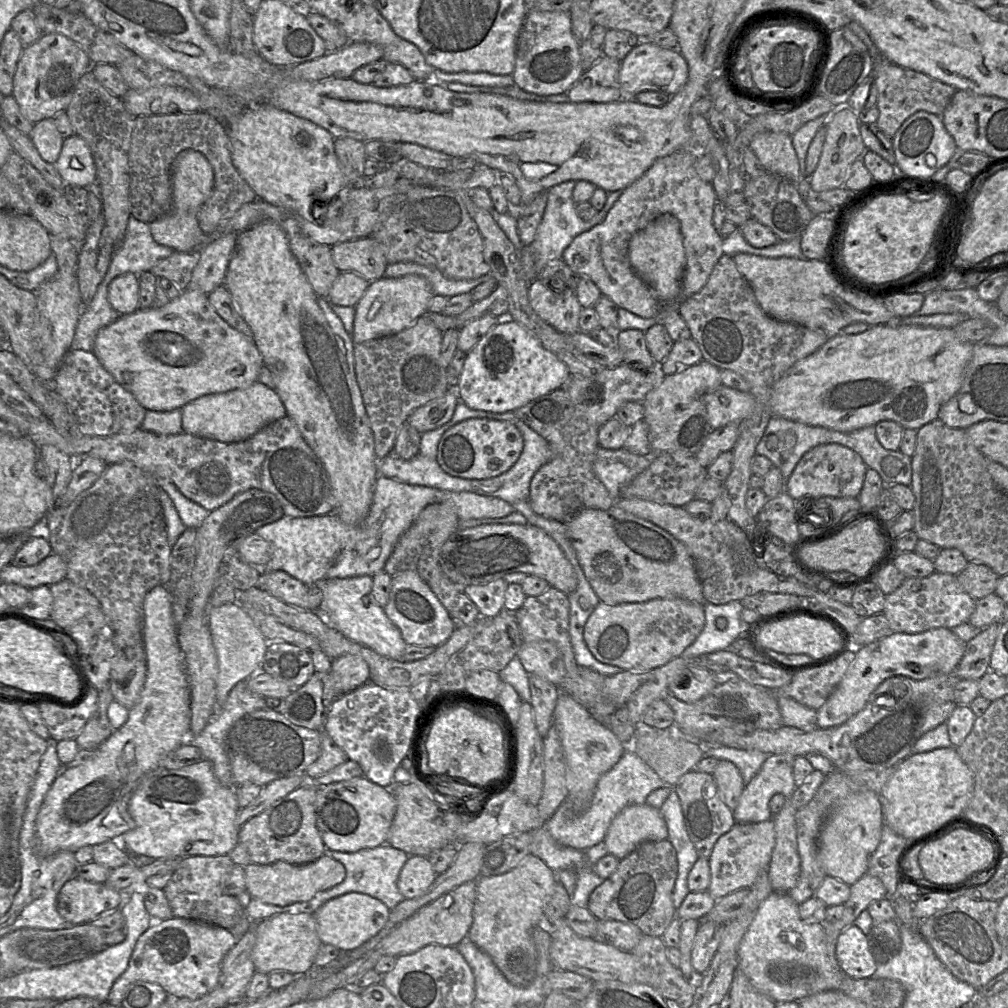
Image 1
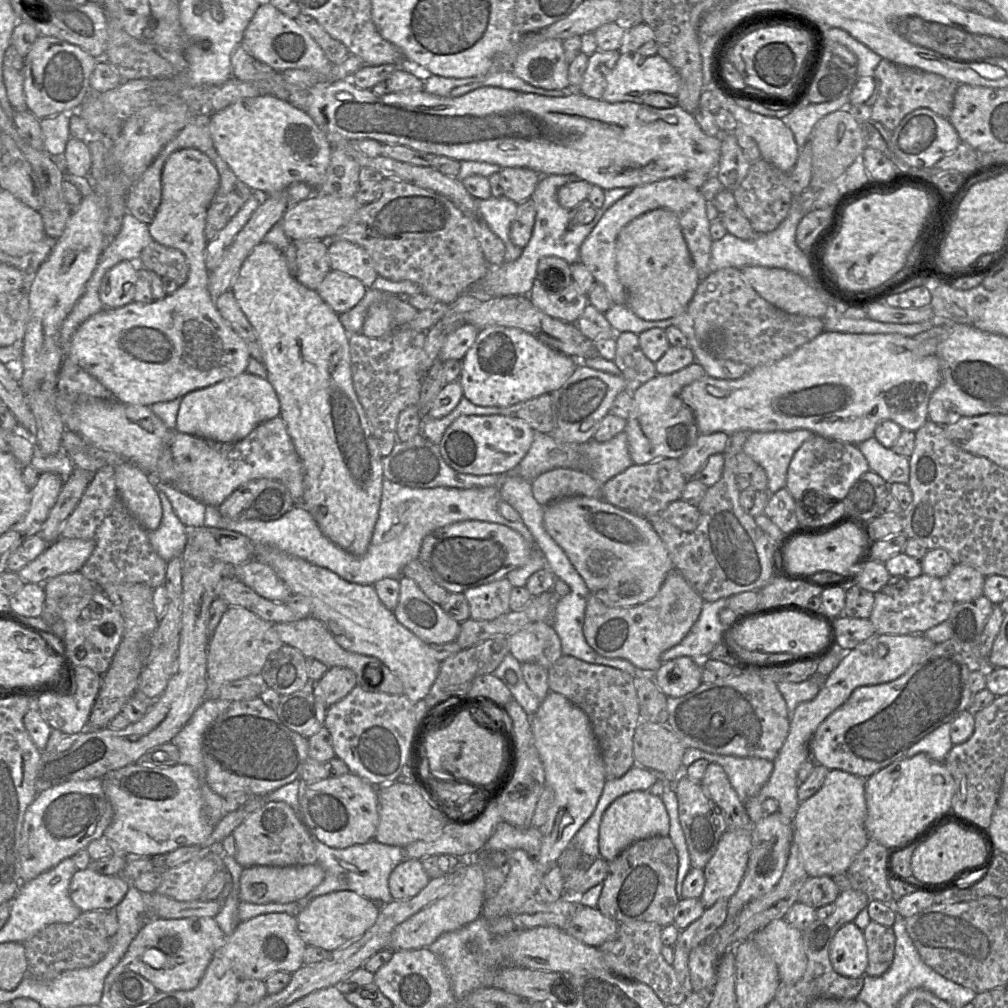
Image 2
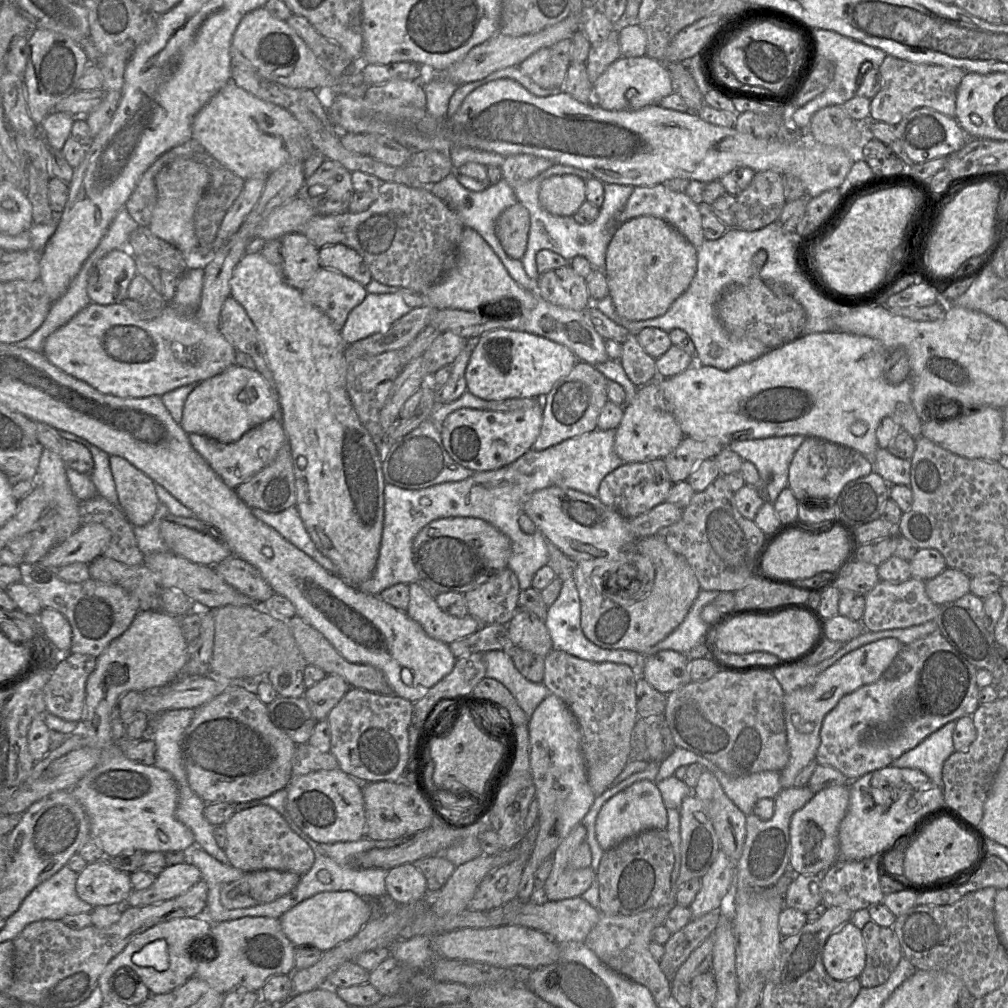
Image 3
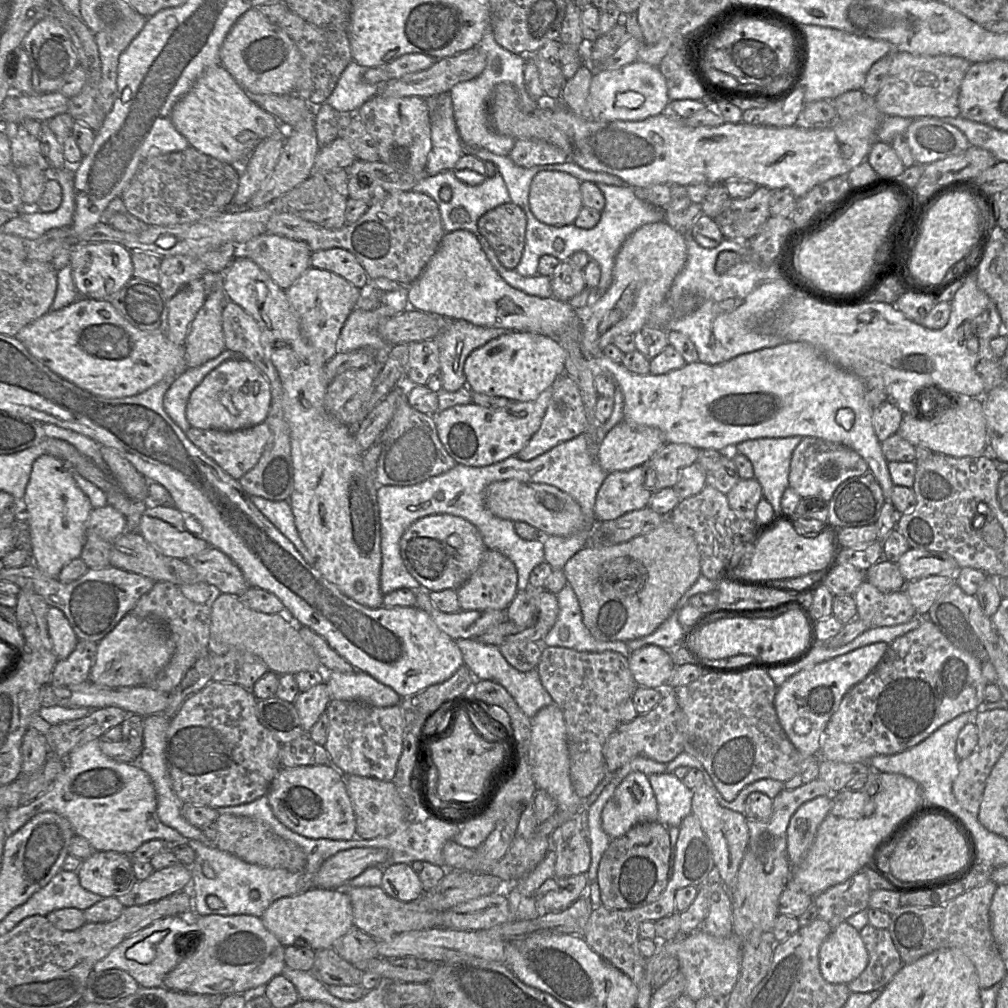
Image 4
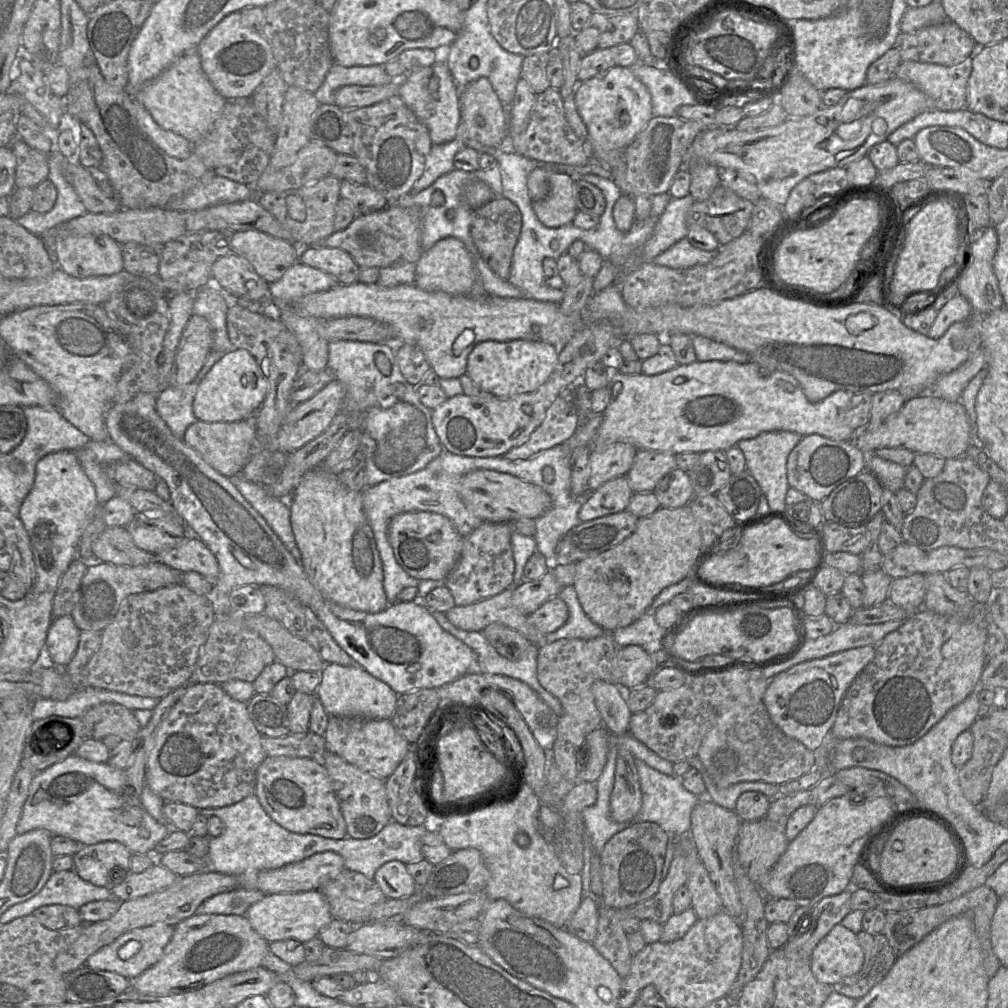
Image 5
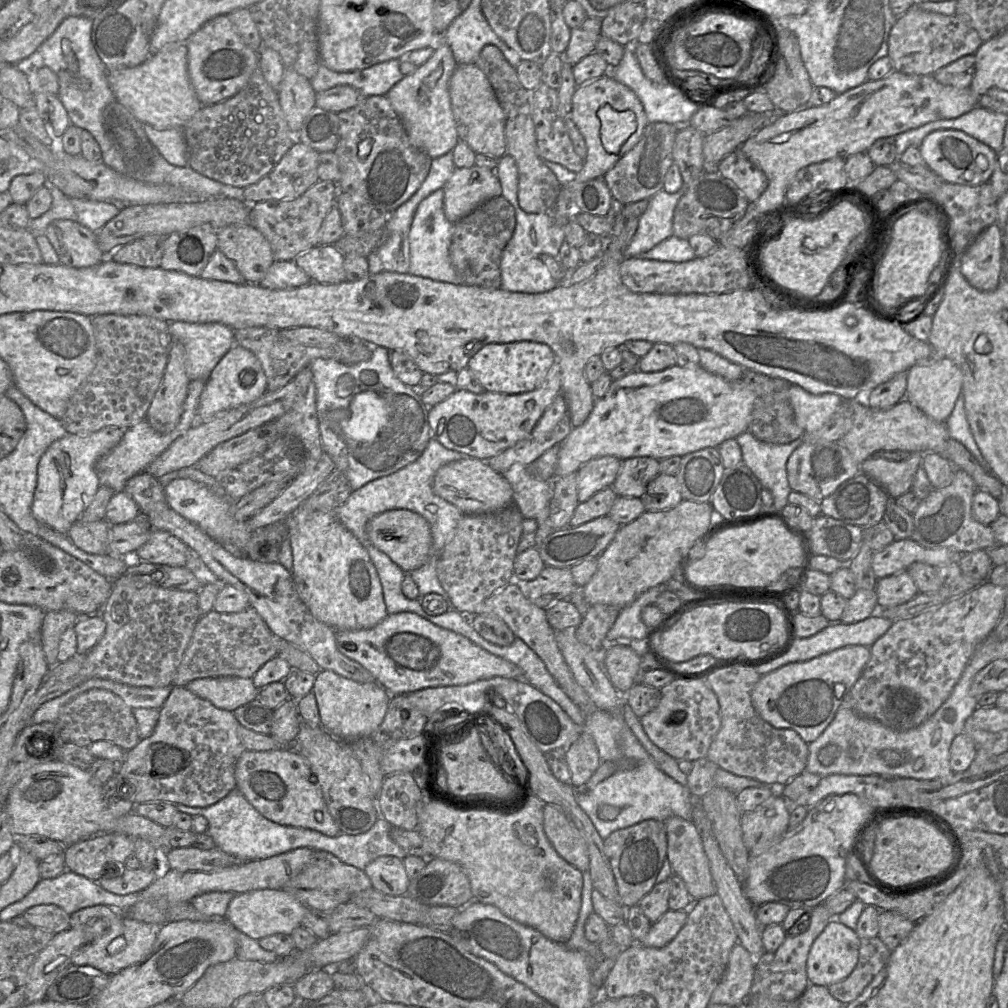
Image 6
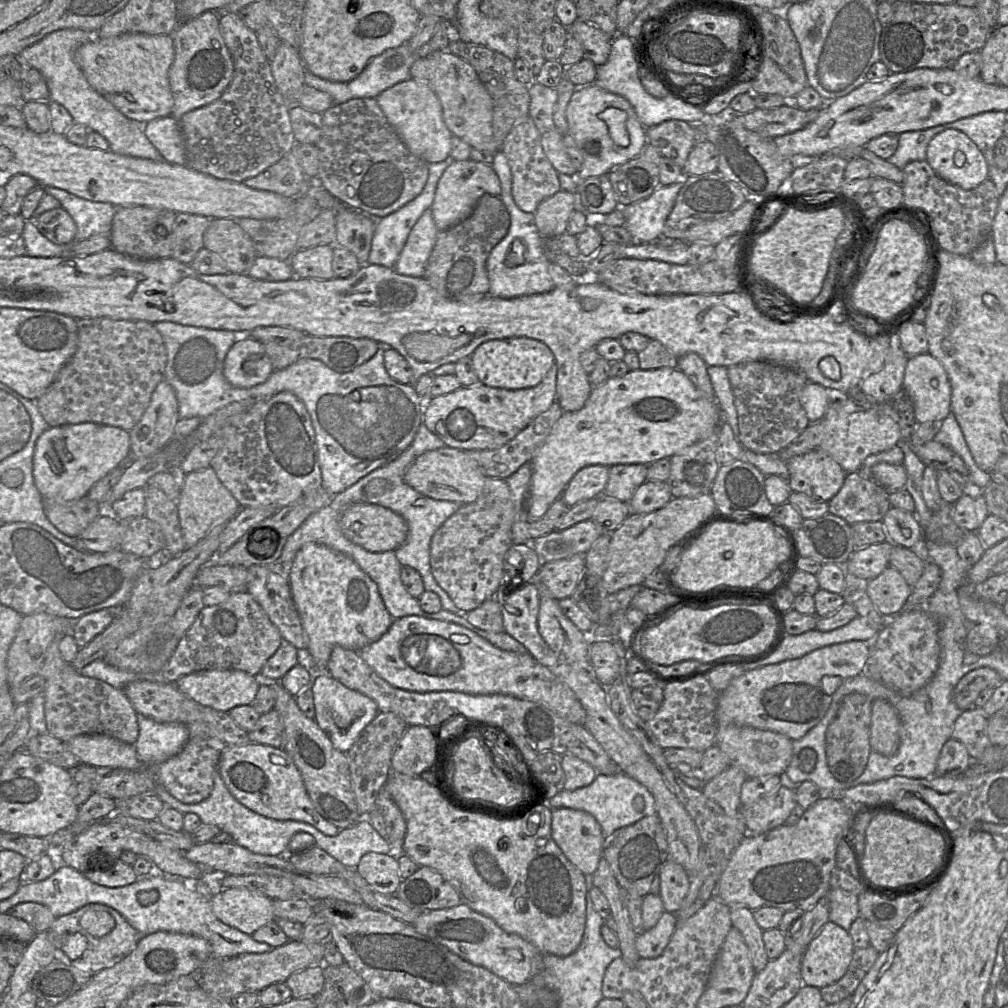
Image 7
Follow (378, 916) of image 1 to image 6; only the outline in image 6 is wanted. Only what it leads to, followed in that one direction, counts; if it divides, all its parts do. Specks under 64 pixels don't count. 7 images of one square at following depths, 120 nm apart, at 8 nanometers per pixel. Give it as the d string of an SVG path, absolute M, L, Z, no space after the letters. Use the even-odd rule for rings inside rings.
M262 889L236 894L228 905L225 918L236 929L258 941L274 934L291 934L295 928L302 926L302 921L309 909L293 895L282 889Z

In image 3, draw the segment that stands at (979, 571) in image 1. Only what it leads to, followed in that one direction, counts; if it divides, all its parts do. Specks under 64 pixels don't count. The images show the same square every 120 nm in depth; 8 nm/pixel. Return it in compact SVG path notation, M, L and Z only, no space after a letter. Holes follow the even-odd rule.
M947 567L936 577L925 581L926 594L936 605L952 602L970 593L970 580L971 577L962 571Z

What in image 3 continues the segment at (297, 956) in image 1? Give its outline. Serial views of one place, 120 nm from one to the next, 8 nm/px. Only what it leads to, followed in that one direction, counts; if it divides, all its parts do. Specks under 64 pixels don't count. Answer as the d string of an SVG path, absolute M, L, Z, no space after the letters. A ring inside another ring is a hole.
M242 917L235 920L212 923L208 936L212 939L207 945L200 944L196 951L198 961L195 977L207 982L214 990L225 995L234 988L246 987L249 990L260 992L265 982L274 975L292 975L295 968L295 945L285 936L280 921L270 917Z

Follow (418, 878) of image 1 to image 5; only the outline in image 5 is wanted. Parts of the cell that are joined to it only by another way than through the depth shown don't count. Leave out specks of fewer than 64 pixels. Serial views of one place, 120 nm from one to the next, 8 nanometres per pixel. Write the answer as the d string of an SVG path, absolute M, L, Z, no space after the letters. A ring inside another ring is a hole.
M398 860L382 865L376 871L373 880L386 897L393 899L409 897L419 889L406 864Z

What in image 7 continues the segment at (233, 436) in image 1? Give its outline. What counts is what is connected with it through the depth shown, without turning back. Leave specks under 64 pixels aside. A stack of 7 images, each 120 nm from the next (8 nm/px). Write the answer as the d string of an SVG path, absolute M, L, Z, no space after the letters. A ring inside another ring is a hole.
M242 335L237 336L223 365L224 377L237 388L250 388L261 384L273 371L263 343Z

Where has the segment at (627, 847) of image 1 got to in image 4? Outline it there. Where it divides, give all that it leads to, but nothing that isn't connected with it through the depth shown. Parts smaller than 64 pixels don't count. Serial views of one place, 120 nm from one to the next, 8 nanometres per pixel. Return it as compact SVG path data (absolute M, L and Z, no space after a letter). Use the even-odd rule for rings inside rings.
M636 771L629 773L618 785L602 810L602 829L616 839L626 834L633 826L641 822L658 822L658 806L648 776Z

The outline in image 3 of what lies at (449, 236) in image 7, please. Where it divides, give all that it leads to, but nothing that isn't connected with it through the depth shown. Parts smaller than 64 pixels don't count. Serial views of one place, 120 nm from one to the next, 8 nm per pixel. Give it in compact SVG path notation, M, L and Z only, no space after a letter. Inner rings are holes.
M520 202L506 208L495 222L495 234L505 253L520 261L527 248L529 230L530 214Z

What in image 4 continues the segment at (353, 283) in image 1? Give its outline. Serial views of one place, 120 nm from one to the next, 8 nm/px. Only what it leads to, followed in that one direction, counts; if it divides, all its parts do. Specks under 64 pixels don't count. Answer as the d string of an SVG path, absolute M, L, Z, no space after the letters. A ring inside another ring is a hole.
M310 266L289 288L286 297L298 317L303 338L328 362L336 355L336 342L350 313L355 309L362 290L343 277Z

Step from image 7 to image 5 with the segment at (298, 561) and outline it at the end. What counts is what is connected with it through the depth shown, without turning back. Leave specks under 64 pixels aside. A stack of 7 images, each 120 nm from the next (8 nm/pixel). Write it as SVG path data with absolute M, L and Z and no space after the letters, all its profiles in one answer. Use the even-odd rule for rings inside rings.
M316 467L307 471L287 499L301 565L322 596L338 605L366 613L387 608L383 566L374 533L362 503L362 492L342 486L338 476Z

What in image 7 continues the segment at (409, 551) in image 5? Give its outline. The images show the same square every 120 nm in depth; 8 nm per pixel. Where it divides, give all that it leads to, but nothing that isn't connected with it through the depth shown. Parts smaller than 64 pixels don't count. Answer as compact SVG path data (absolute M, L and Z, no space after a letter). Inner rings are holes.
M355 503L342 514L344 536L370 552L395 551L406 540L408 524L399 514L383 506Z

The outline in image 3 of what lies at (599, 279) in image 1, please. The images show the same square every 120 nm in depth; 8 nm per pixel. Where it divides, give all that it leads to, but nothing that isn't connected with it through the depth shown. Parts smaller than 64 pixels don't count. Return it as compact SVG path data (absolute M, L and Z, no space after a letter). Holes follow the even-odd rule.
M663 184L634 187L625 206L616 215L613 227L617 228L620 224L639 216L654 216L666 221L696 249L700 248L705 241L702 229L702 215L698 205L687 194L671 191Z

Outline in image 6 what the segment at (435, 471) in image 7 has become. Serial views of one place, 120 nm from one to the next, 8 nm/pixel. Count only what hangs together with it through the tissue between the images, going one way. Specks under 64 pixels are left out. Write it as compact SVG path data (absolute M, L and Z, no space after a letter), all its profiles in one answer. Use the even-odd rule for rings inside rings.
M472 457L452 461L440 467L434 477L433 491L455 505L463 514L493 513L514 504L514 492L505 477L493 470L486 461Z

